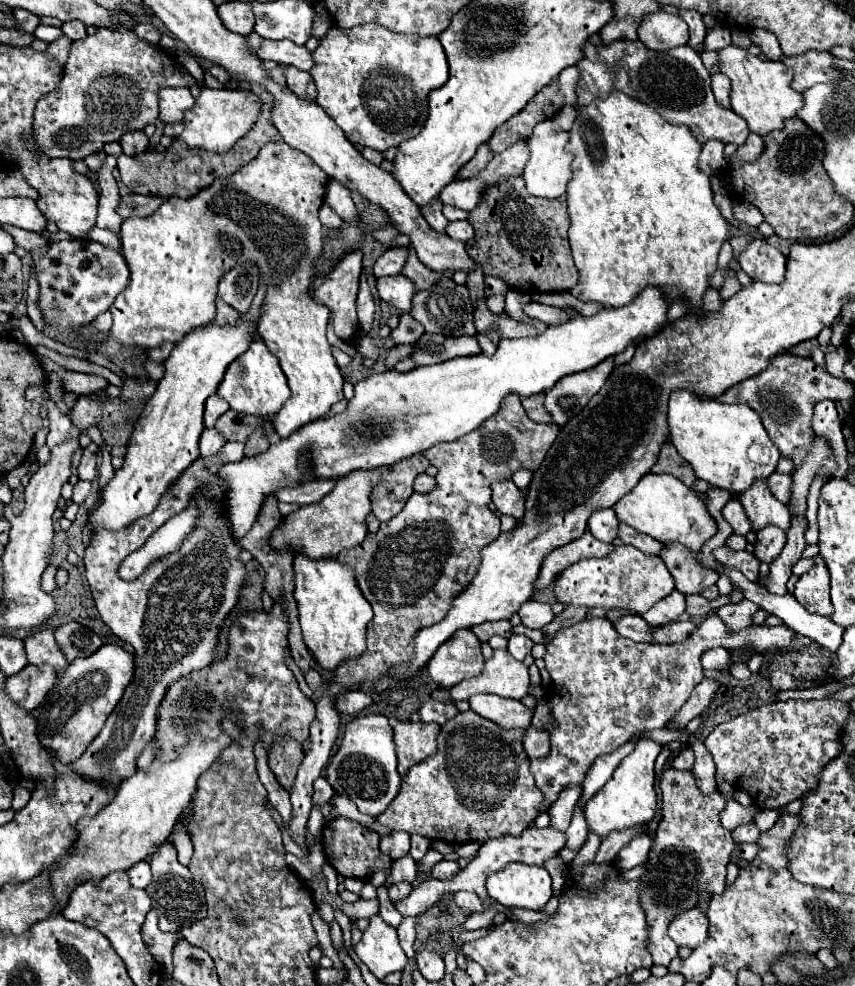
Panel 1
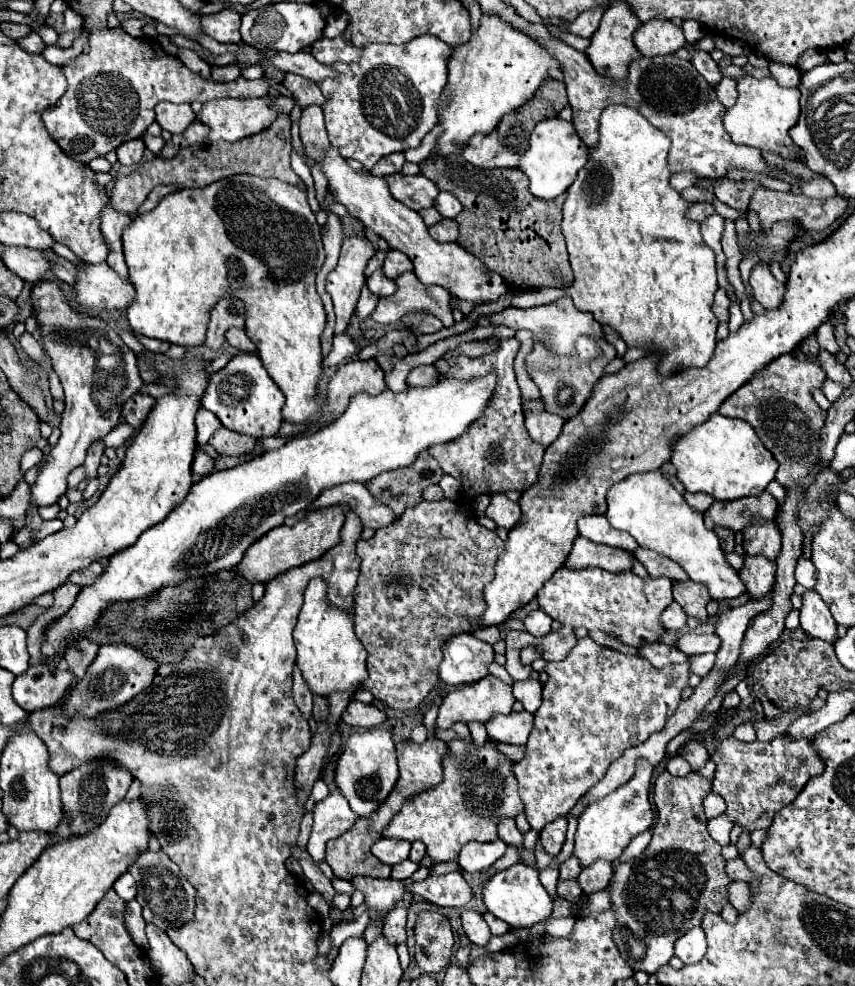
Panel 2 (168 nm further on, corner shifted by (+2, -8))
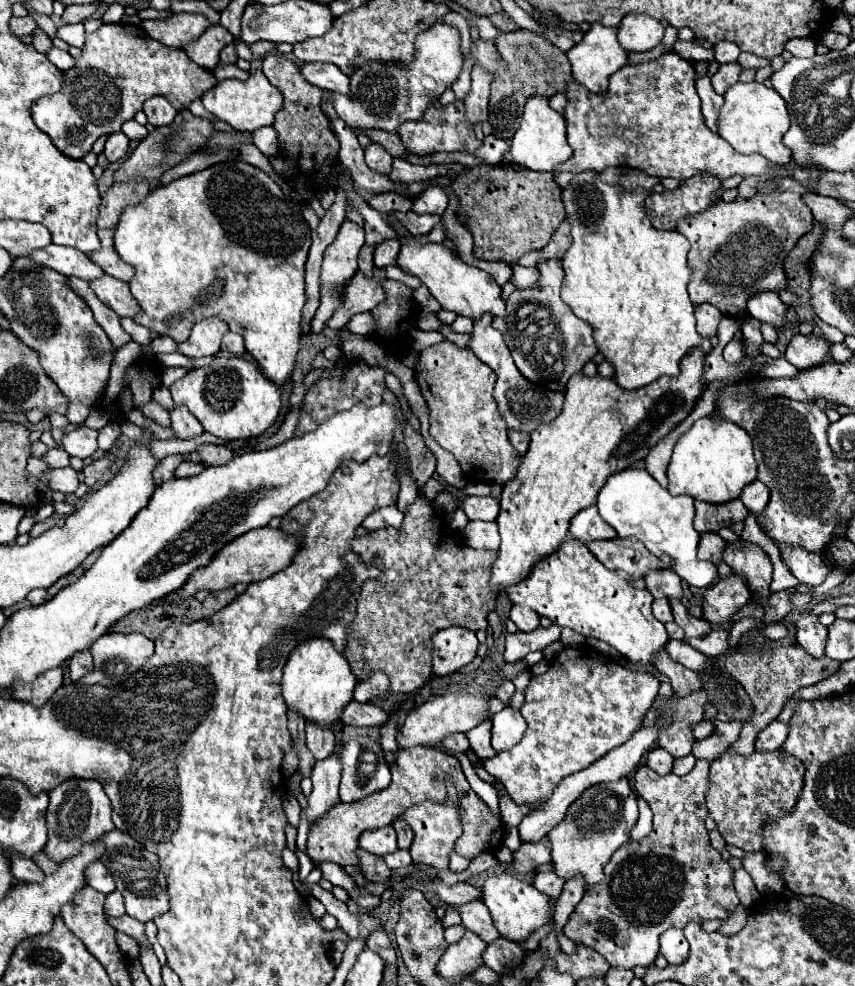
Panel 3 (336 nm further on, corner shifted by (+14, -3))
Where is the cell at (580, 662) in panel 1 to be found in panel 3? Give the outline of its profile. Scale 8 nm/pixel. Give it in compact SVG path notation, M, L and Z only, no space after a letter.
M566 647L550 661L548 671L544 675L532 675L530 685L526 687L526 701L520 713L526 719L528 729L522 741L510 751L498 753L496 757L484 761L484 769L504 783L514 803L530 803L534 807L540 807L540 803L548 801L548 795L552 795L554 787L564 777L586 769L588 765L604 757L610 749L620 747L630 739L634 731L640 729L642 717L652 707L658 695L658 687L660 681L656 677L648 673L642 675L628 671L614 659L608 659L606 655L590 647Z

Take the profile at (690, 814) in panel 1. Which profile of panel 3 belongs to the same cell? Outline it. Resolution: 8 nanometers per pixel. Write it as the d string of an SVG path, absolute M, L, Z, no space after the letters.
M696 761L696 767L684 775L674 777L670 775L656 775L646 765L638 767L634 775L634 785L640 797L644 797L654 813L654 831L650 831L640 841L628 841L604 867L604 881L592 891L584 893L582 901L576 905L574 913L570 915L564 935L574 943L582 943L596 953L600 953L610 967L624 967L632 969L636 965L648 967L654 963L658 955L658 937L670 927L686 927L690 921L702 923L708 919L726 919L738 907L738 895L732 885L734 869L722 855L710 845L710 835L704 825L708 817L706 809L706 793L708 793L708 763Z

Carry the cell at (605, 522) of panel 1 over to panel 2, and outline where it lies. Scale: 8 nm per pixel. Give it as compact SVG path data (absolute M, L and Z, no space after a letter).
M584 516L584 518L580 518L578 520L578 532L596 544L622 548L628 552L634 552L638 548L636 540L632 540L632 536L628 536L620 530L614 530L608 524L606 516Z

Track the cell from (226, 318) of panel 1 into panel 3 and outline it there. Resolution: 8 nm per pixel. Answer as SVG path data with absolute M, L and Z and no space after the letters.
M226 333L224 339L222 339L222 351L230 351L230 353L236 353L238 357L246 353L244 349L244 339L236 333Z

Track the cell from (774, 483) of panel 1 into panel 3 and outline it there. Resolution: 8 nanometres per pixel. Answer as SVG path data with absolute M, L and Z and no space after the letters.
M740 499L722 503L722 505L712 505L712 503L702 503L694 501L696 507L696 517L694 517L694 529L702 533L716 533L722 527L732 527L732 523L744 521L748 515L748 509Z

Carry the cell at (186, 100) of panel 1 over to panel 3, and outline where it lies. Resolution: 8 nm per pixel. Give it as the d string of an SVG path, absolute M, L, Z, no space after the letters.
M150 97L144 103L144 113L148 117L148 123L154 127L168 125L176 117L176 109L164 97Z

